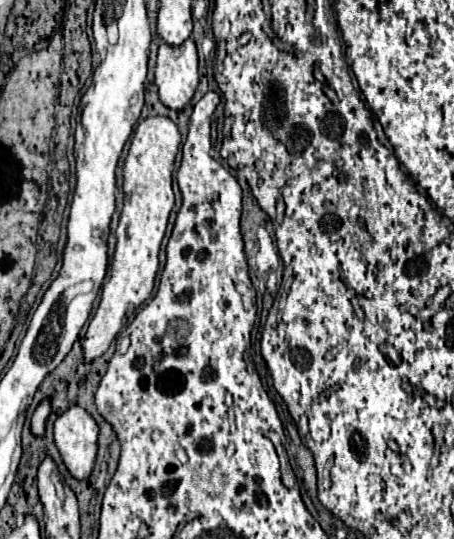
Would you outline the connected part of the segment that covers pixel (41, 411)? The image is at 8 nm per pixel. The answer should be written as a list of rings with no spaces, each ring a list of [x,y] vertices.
[[[44,400],[44,402],[36,408],[36,412],[34,412],[34,416],[32,416],[32,432],[34,432],[34,434],[38,434],[38,436],[44,434],[44,422],[46,422],[48,414],[50,414],[50,402]]]

